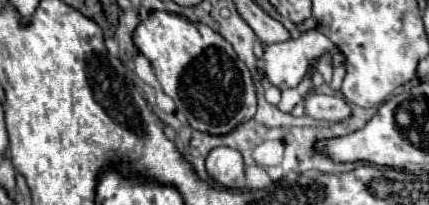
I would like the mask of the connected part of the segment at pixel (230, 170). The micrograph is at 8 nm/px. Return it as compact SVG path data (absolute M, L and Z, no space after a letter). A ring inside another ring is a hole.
M231 147L213 149L205 163L207 173L227 189L243 189L245 187L245 165L239 151Z

